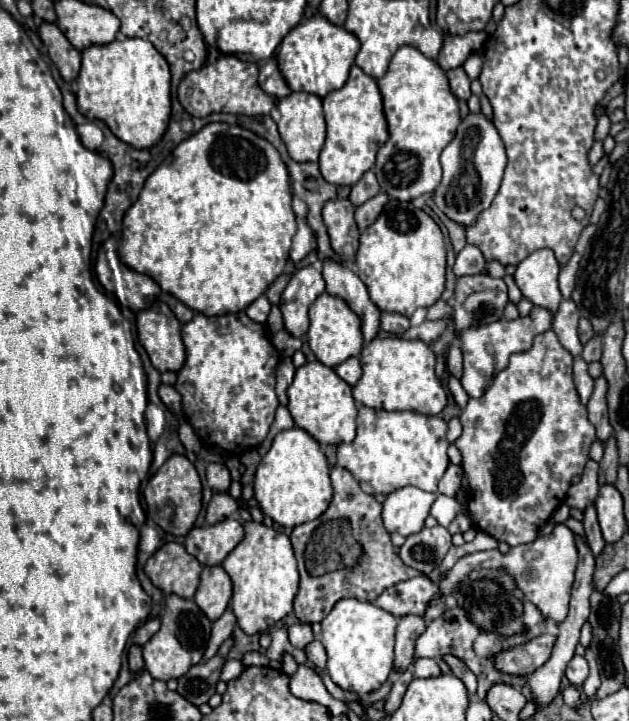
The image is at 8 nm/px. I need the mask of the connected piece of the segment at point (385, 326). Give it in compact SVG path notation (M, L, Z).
M381 313L381 329L389 335L403 335L409 329L409 319L399 313Z

